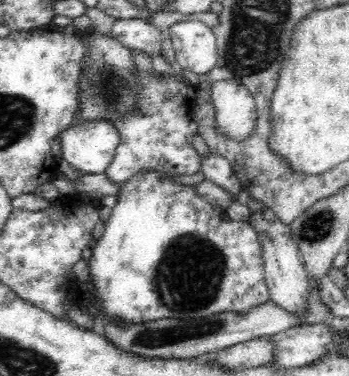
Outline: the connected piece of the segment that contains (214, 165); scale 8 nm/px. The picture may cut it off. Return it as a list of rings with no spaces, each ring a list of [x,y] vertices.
[[[210,151],[200,156],[200,170],[203,171],[205,179],[227,190],[237,200],[243,187],[227,158]]]

